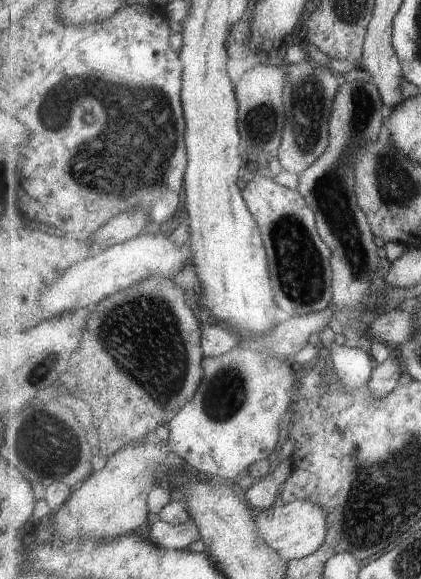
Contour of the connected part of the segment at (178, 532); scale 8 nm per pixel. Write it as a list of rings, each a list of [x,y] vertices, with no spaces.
[[[154,517],[151,526],[148,539],[166,549],[186,549],[194,542],[202,540],[198,526],[191,518],[183,524],[172,525],[161,518]]]

